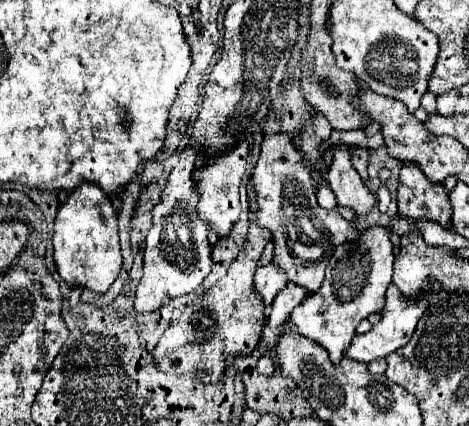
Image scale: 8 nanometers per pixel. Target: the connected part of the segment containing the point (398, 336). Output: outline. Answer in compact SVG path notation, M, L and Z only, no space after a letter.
M430 280L426 284L424 290L420 290L414 298L406 298L402 296L402 292L392 284L386 292L386 308L382 310L382 320L378 324L374 324L366 334L356 334L352 338L350 348L346 350L346 356L358 362L372 362L378 358L388 356L390 352L396 352L398 348L406 346L406 342L410 340L410 336L414 334L414 328L418 324L418 320L422 318L422 314L428 310L430 306L430 296L428 294L438 294L442 290L442 284L438 280Z

